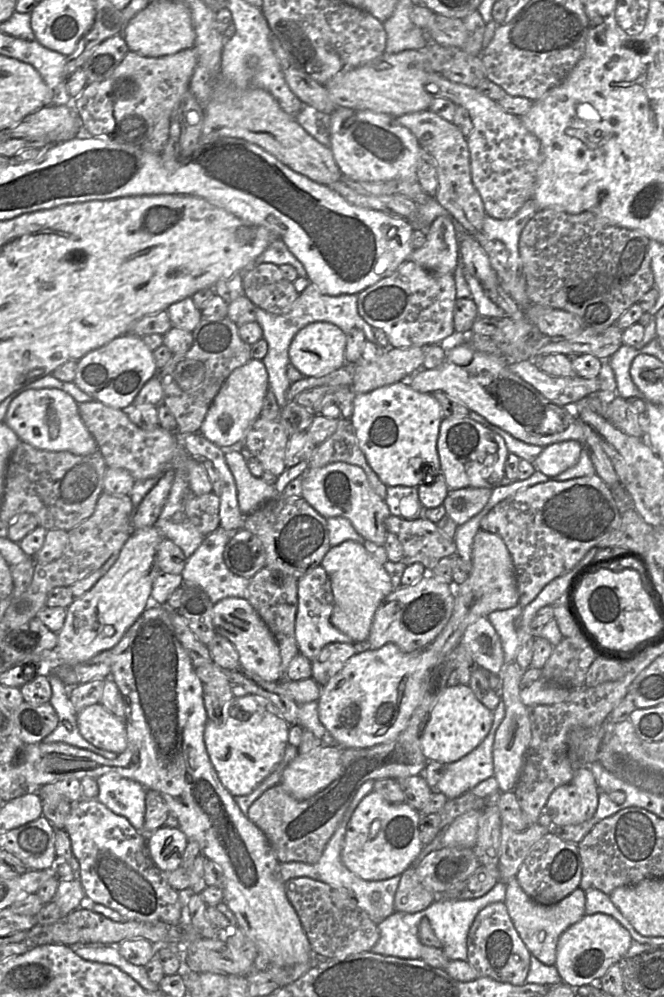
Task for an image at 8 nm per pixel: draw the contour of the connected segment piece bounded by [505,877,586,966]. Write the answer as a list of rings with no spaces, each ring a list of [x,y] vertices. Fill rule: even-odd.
[[[516,877],[508,882],[505,897],[508,914],[520,938],[531,955],[548,966],[556,962],[556,947],[560,935],[585,915],[585,902],[585,891],[578,887],[554,905],[539,904],[523,891]]]

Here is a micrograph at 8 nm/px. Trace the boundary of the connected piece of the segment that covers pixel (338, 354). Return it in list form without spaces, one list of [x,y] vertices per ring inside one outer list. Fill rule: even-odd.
[[[313,322],[301,329],[289,347],[290,363],[304,377],[322,377],[346,364],[346,334],[336,325],[328,322]]]

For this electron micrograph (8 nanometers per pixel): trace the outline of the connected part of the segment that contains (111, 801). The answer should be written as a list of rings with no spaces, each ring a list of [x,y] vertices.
[[[104,774],[97,779],[97,800],[115,814],[125,817],[140,833],[144,832],[146,788],[117,774]]]

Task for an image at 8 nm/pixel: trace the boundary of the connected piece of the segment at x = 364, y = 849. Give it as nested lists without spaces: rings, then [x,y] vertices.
[[[379,793],[366,795],[353,812],[345,833],[341,861],[363,880],[381,881],[401,875],[423,848],[419,833],[419,815],[407,803],[392,804]]]

